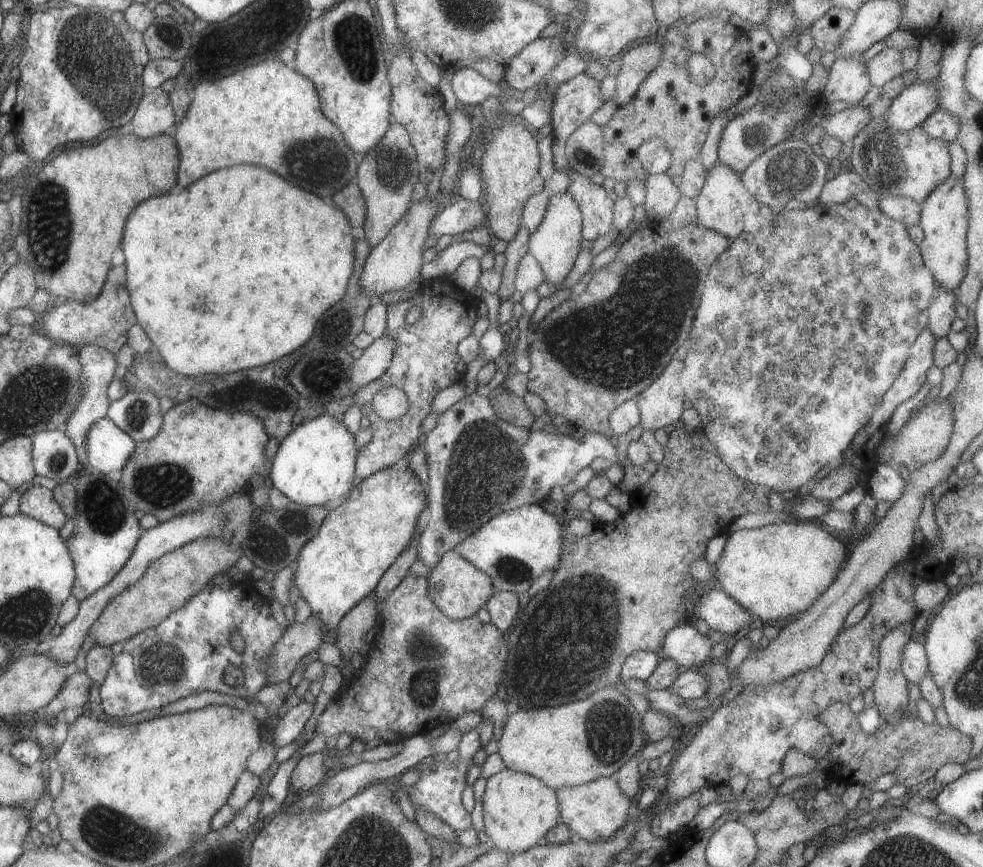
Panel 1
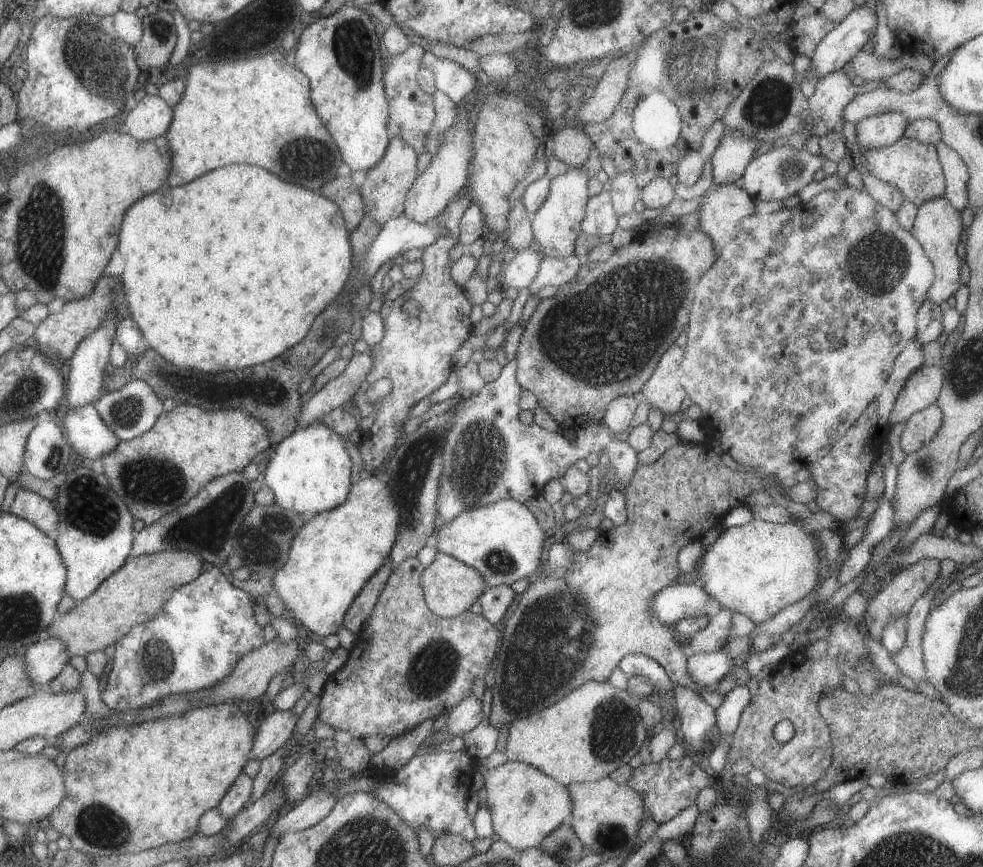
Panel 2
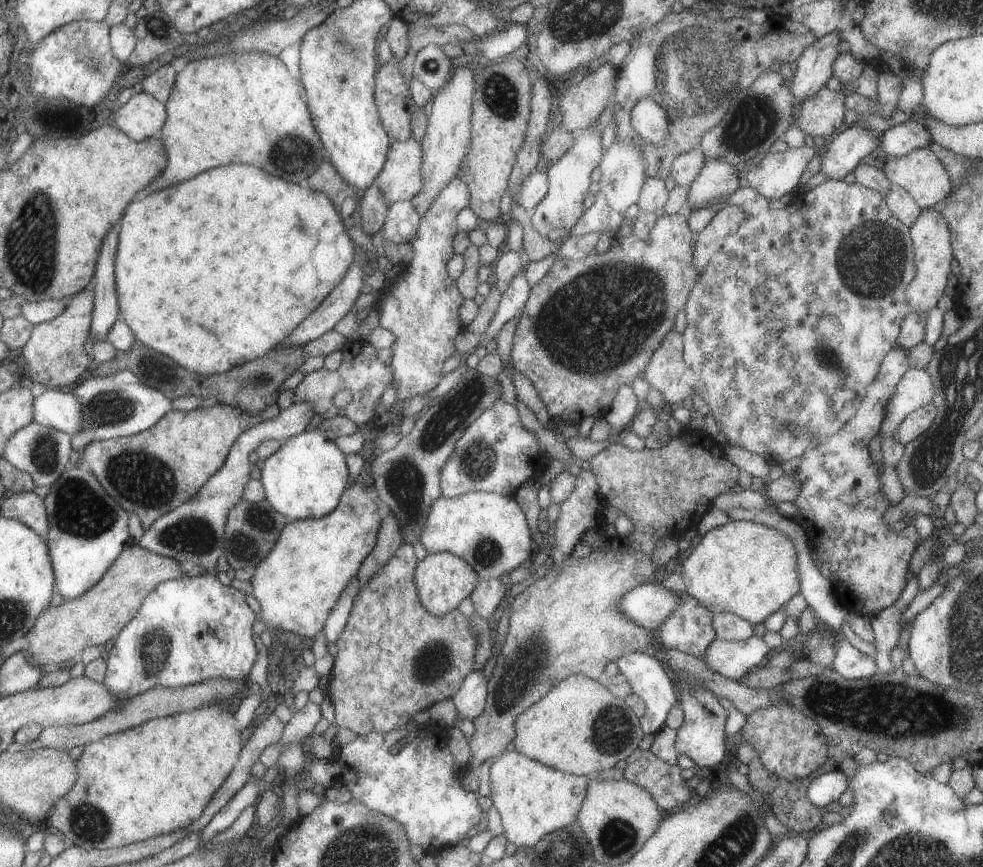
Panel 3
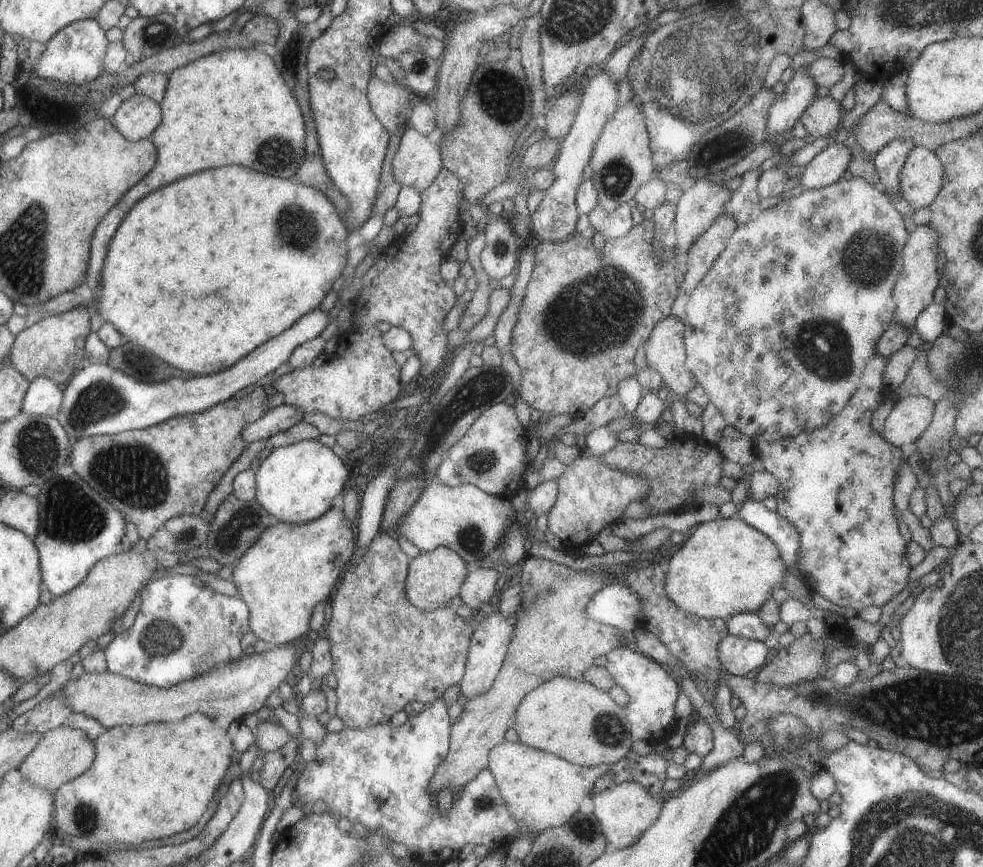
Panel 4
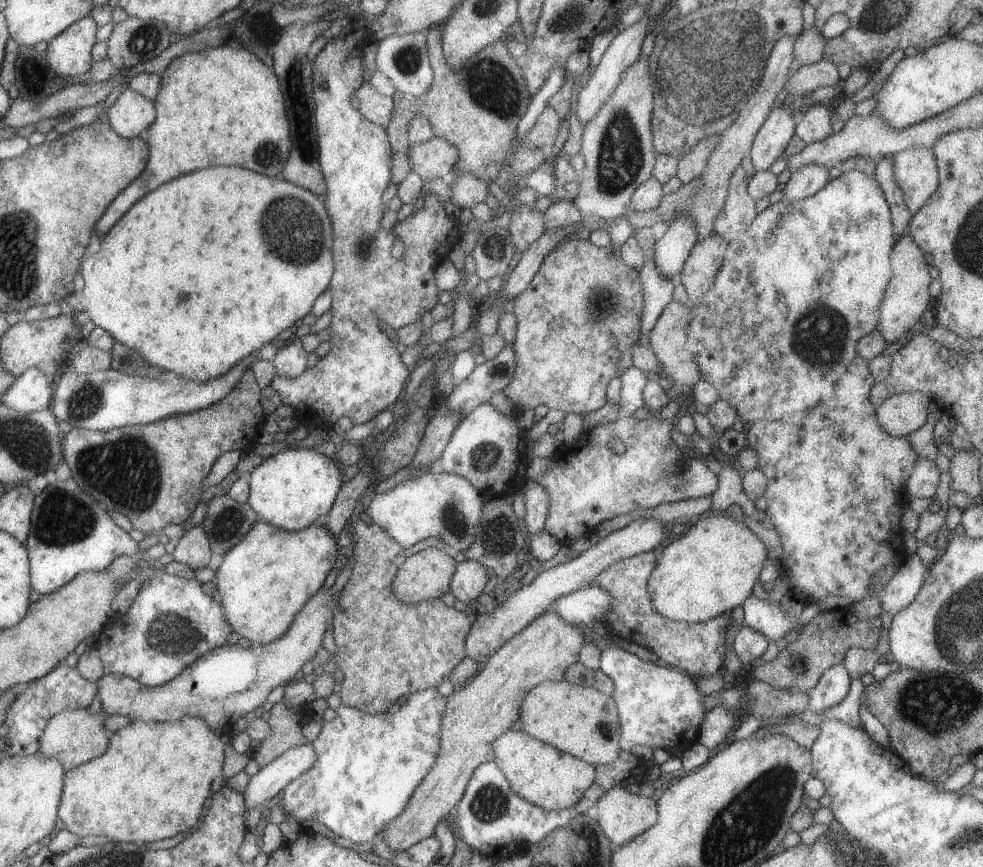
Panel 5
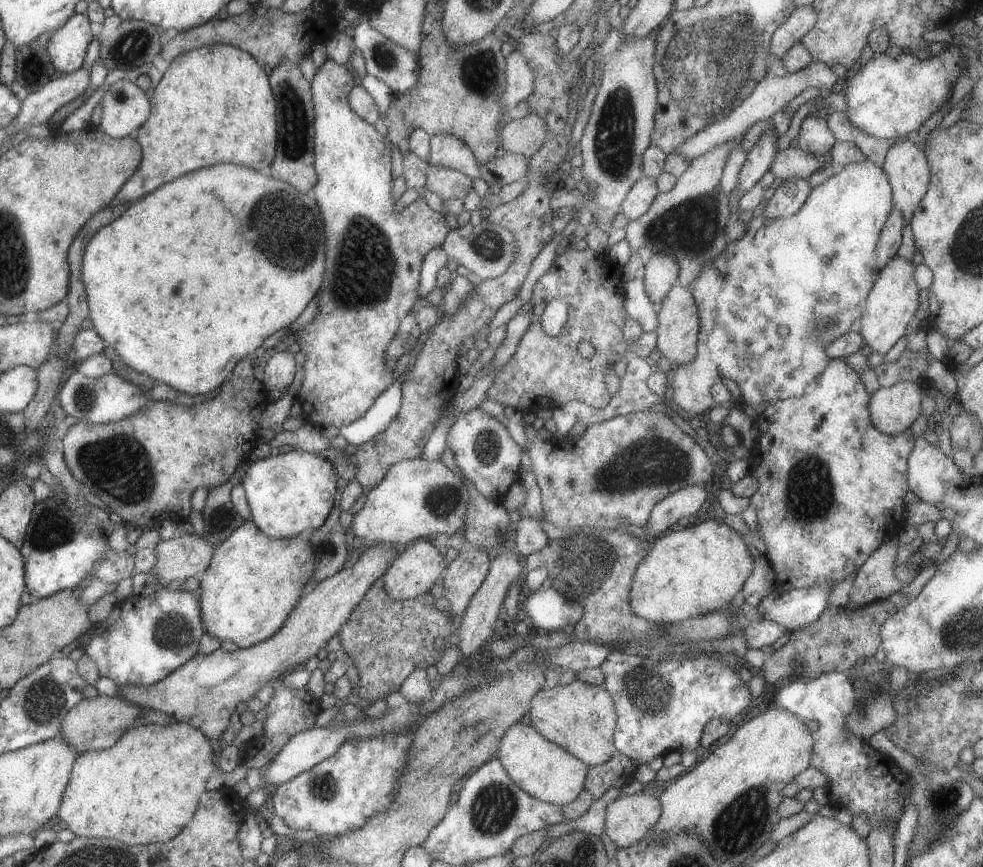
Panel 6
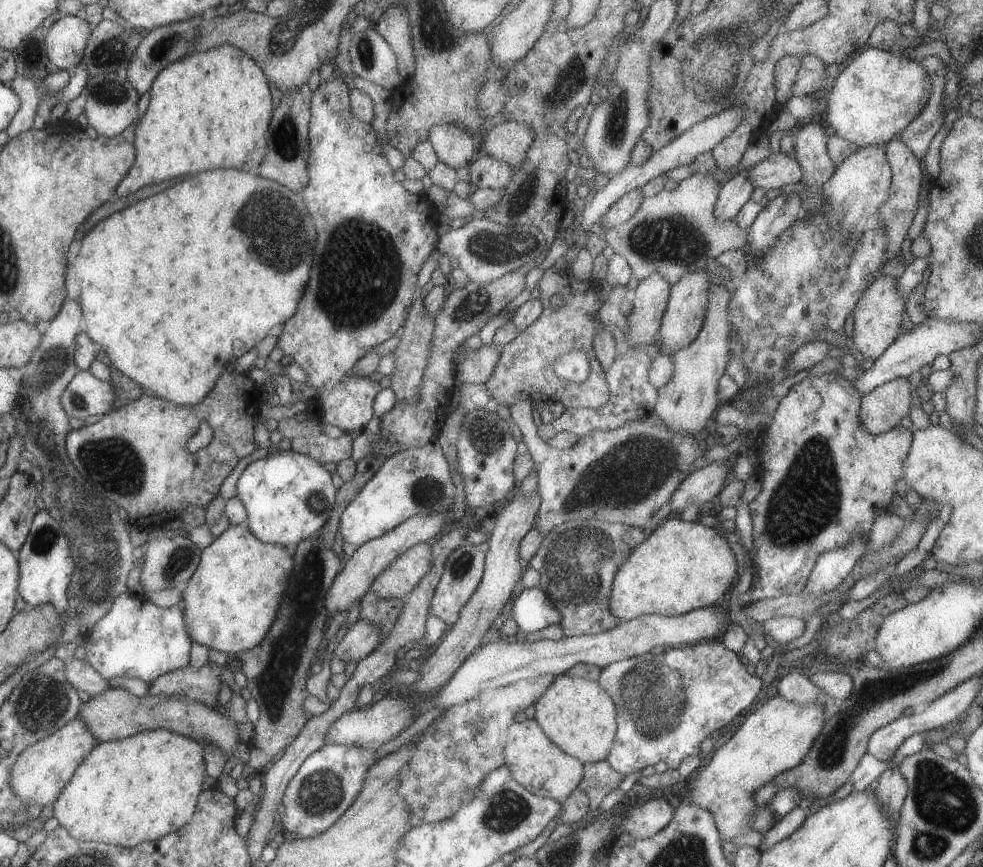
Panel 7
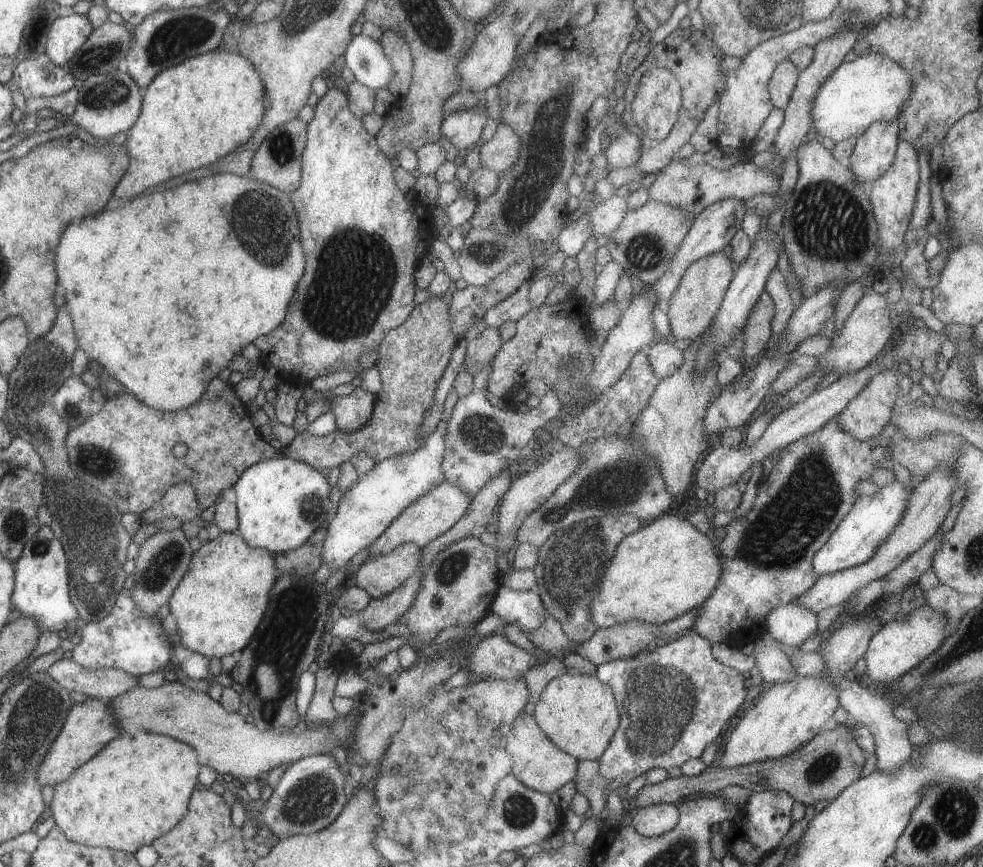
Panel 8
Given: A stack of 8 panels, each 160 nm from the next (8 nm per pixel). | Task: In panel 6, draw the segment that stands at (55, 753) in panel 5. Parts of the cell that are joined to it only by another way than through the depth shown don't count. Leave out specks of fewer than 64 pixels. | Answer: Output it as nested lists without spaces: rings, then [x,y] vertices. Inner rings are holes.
[[[98,695],[92,699],[83,698],[75,706],[72,706],[67,711],[67,714],[64,714],[56,738],[66,742],[77,755],[87,751],[108,749],[117,742],[125,729],[138,724],[135,718],[137,718],[137,714],[144,712],[144,709],[125,702],[118,696],[106,697],[105,695]]]

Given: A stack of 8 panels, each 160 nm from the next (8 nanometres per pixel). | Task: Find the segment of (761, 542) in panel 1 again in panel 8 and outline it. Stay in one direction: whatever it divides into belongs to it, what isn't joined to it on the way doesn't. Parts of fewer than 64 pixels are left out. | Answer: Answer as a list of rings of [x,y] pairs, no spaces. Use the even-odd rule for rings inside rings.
[[[665,516],[658,517],[655,521],[647,522],[642,528],[639,528],[637,532],[627,534],[624,538],[621,538],[621,542],[615,548],[613,552],[613,558],[609,560],[607,566],[603,570],[603,576],[599,578],[599,585],[597,586],[597,594],[593,596],[591,604],[589,604],[589,616],[591,616],[591,622],[596,629],[609,628],[609,626],[615,626],[615,624],[627,624],[627,622],[633,622],[633,620],[639,620],[639,622],[647,622],[647,624],[661,625],[664,622],[669,622],[677,616],[681,616],[684,613],[688,613],[692,609],[697,609],[710,595],[721,576],[721,566],[719,566],[719,556],[715,554],[715,544],[711,542],[710,535],[703,535],[698,532],[687,520],[683,518],[677,518],[677,516]]]

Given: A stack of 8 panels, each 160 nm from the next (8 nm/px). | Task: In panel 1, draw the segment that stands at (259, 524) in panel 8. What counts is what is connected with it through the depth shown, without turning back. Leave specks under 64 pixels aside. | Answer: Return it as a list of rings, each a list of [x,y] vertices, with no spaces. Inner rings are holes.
[[[322,414],[312,420],[304,420],[281,442],[278,442],[277,453],[270,462],[269,479],[271,479],[272,486],[290,502],[301,506],[323,506],[325,508],[328,502],[339,498],[351,489],[356,455],[354,436],[345,430],[340,420]]]

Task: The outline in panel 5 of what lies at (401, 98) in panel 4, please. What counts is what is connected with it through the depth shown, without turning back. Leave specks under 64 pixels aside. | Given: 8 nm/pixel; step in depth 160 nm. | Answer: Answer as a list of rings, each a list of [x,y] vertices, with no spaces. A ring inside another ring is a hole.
[[[367,81],[351,94],[351,104],[369,121],[385,128],[393,110],[391,96],[381,94]]]

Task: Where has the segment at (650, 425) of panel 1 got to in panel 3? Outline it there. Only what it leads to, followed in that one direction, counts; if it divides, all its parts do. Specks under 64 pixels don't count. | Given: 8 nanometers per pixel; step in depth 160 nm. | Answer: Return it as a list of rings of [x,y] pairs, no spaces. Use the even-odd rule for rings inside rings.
[[[669,332],[661,346],[655,350],[655,354],[651,355],[651,360],[642,374],[649,388],[659,391],[669,407],[680,404],[686,396],[693,394],[692,388],[681,381],[686,368],[681,358],[681,342],[681,334]]]

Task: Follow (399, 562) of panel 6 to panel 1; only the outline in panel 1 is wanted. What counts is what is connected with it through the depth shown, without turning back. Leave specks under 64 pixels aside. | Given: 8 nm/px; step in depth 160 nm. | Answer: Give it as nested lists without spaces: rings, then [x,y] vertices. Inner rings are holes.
[[[454,550],[443,553],[439,562],[426,576],[426,582],[430,600],[447,618],[455,620],[475,615],[479,608],[484,608],[487,599],[495,593],[492,578]]]

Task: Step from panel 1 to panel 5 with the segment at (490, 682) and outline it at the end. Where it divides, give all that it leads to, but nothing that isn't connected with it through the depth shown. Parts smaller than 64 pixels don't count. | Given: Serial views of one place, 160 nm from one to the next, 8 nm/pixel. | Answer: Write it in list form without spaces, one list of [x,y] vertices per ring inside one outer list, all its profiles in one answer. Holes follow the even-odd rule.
[[[351,518],[349,521],[349,528],[352,530],[352,543],[354,549],[350,556],[351,572],[347,578],[346,584],[343,586],[334,608],[333,616],[333,637],[334,645],[336,646],[336,655],[332,659],[334,666],[343,672],[343,680],[337,688],[337,694],[340,695],[340,704],[357,709],[360,713],[368,715],[380,715],[386,712],[387,708],[404,694],[407,696],[409,693],[415,691],[422,691],[426,688],[435,689],[444,680],[449,680],[452,670],[466,657],[464,649],[464,638],[469,632],[470,625],[469,618],[465,613],[455,610],[453,607],[447,607],[441,599],[427,599],[417,604],[408,605],[401,602],[392,591],[392,582],[399,565],[406,559],[403,553],[404,548],[400,547],[387,533],[384,533],[380,526],[373,523],[365,524],[360,519]]]

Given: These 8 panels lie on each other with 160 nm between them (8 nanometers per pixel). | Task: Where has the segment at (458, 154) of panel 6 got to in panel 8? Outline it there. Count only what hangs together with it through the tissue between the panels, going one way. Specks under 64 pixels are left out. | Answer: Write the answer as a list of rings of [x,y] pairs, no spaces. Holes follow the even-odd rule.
[[[467,108],[445,116],[440,126],[440,136],[448,140],[461,155],[479,143],[480,134],[488,115],[486,108]]]

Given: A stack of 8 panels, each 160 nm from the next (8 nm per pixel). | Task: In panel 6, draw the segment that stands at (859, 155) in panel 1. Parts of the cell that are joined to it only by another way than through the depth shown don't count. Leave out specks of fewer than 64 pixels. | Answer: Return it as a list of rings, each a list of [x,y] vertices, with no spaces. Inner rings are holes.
[[[916,141],[892,144],[881,167],[892,190],[892,208],[901,211],[908,224],[930,181],[930,166],[924,151]]]

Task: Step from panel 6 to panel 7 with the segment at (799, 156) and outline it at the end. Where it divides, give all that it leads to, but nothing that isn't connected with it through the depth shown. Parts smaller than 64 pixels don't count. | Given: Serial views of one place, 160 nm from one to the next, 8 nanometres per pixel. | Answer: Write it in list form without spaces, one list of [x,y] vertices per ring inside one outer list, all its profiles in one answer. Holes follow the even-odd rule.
[[[775,149],[768,158],[747,169],[747,178],[753,188],[779,189],[801,179],[801,168],[793,155]]]

